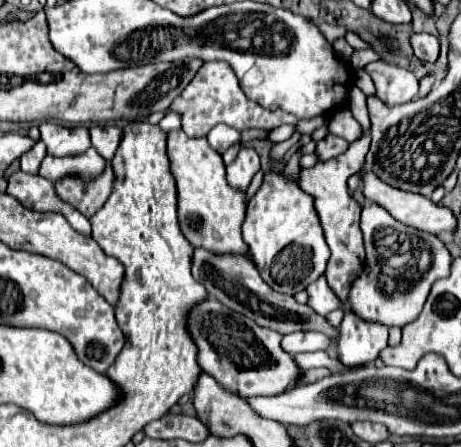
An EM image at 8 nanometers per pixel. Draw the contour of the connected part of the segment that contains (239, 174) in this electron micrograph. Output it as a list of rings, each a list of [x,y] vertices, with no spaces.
[[[242,148],[236,160],[226,168],[228,184],[240,192],[246,192],[254,174],[260,170],[260,158],[252,148]]]

